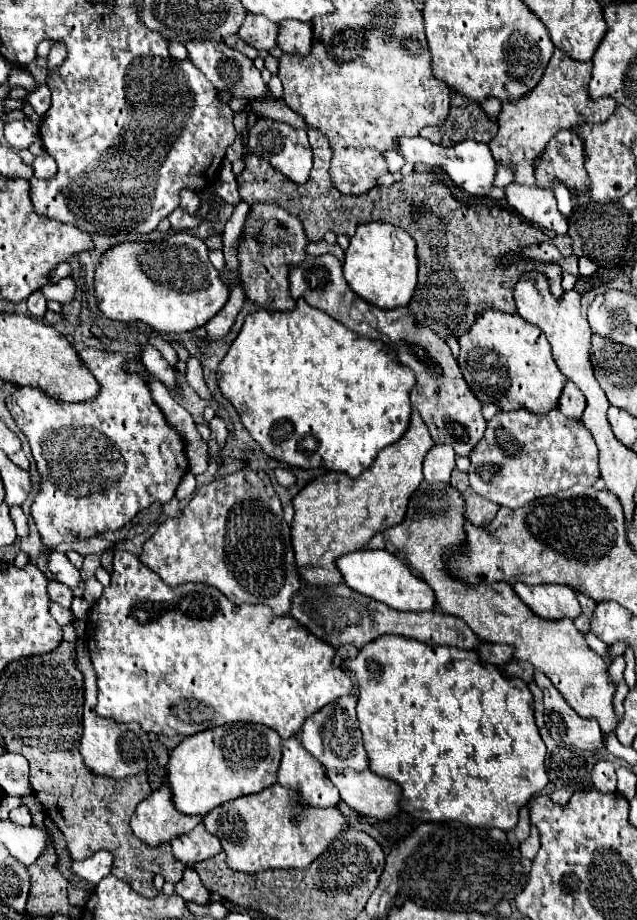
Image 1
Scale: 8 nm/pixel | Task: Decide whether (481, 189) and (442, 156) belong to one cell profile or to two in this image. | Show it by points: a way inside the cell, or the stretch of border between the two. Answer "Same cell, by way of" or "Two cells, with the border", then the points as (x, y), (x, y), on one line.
Same cell, by way of (478, 189), (474, 182), (446, 161)

